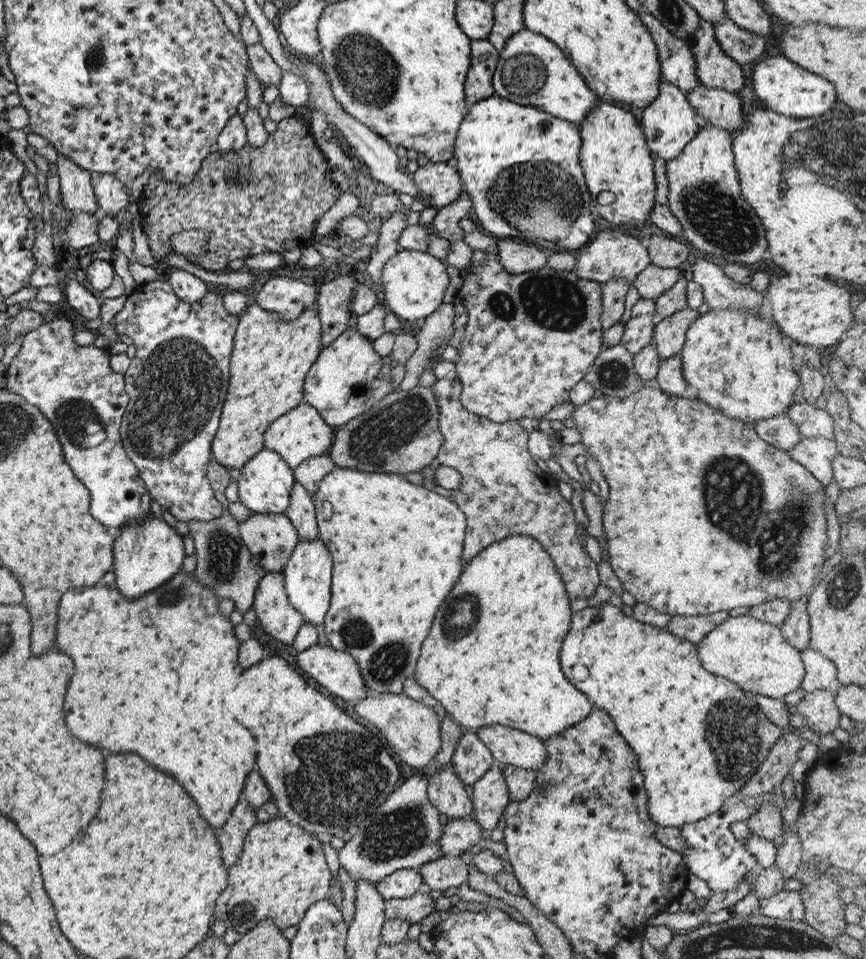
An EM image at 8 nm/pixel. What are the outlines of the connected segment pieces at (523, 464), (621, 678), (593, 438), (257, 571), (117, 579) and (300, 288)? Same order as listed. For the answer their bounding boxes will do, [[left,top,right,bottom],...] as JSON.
[[421,377,600,600],[559,603,782,828],[570,387,827,616],[188,457,266,614],[112,513,183,599],[255,276,318,322]]

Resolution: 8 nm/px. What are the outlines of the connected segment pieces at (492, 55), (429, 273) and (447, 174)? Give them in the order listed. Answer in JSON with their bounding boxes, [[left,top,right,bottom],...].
[[464,40,498,106],[380,250,448,323],[411,161,462,209]]

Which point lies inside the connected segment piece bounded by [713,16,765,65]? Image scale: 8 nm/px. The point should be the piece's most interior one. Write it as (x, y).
(742, 46)

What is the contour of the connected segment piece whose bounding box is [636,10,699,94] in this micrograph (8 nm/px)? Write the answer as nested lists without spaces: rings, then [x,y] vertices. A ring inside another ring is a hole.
[[[645,10],[637,12],[636,15],[646,26],[656,45],[662,80],[674,84],[683,94],[692,91],[692,88],[699,85],[699,82],[689,42],[673,36],[652,14]]]

